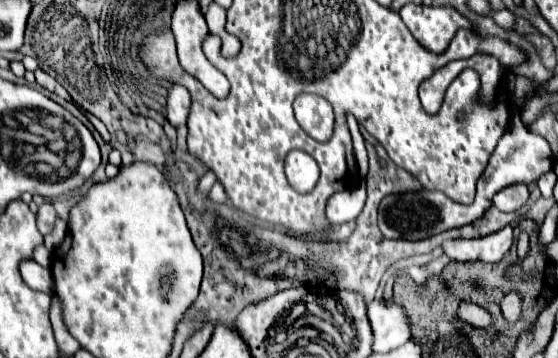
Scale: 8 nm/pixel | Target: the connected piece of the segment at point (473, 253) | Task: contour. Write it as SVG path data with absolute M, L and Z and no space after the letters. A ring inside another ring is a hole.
M506 226L504 230L498 230L496 234L488 234L484 238L474 238L474 240L448 240L442 244L444 254L450 260L456 262L500 262L504 254L510 250L514 242L512 226Z

